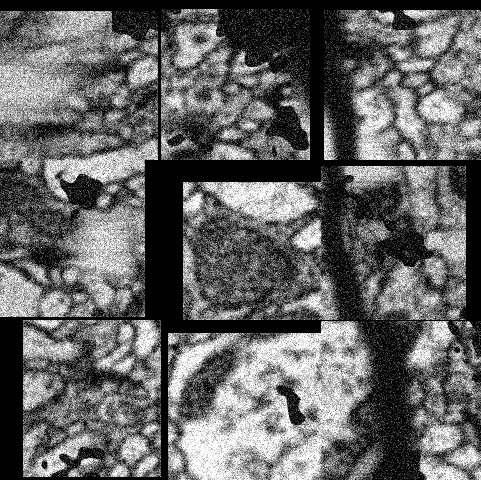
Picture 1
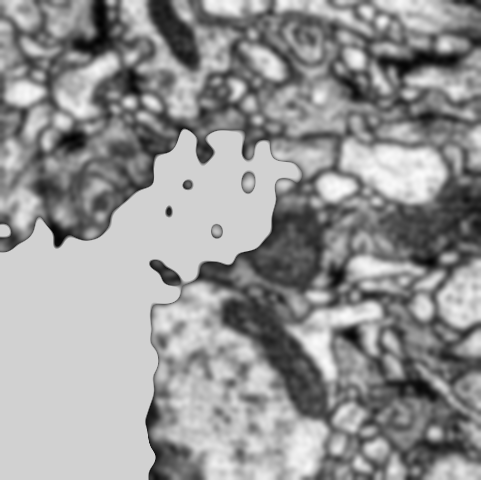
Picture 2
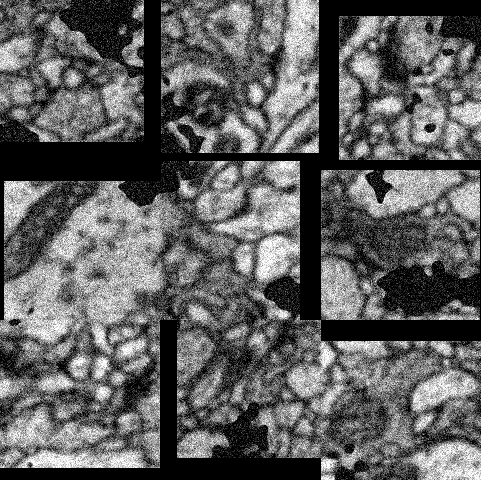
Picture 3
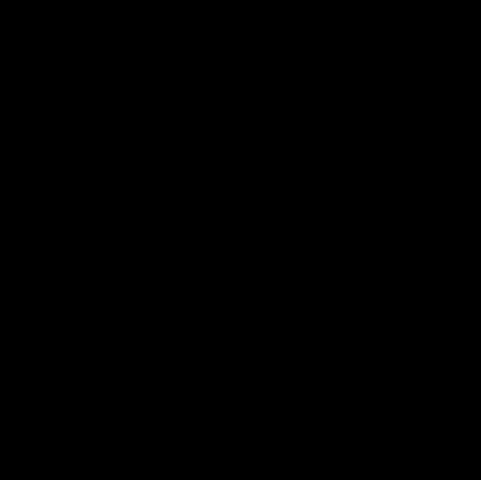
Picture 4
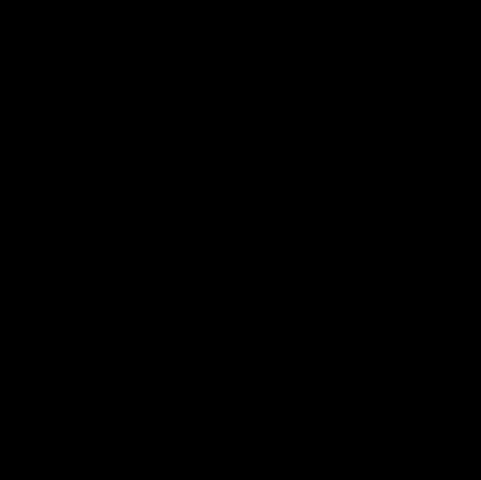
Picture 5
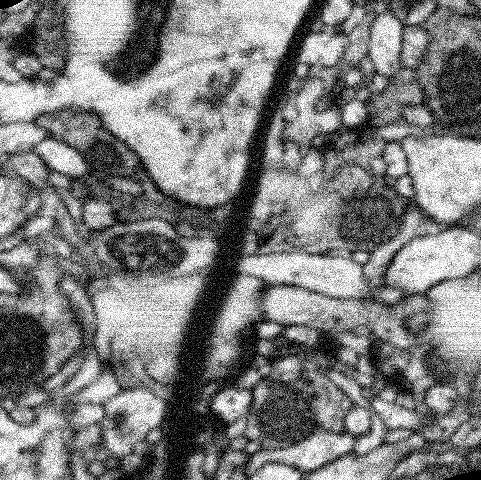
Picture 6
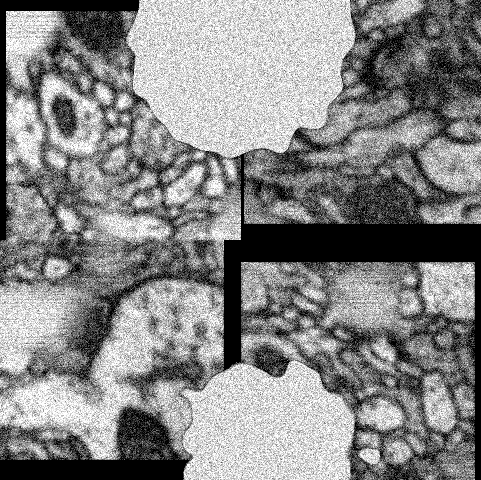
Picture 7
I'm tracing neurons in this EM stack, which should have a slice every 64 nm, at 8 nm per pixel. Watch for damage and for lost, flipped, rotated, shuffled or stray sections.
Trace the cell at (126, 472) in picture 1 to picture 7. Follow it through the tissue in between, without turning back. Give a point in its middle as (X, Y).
(396, 450)

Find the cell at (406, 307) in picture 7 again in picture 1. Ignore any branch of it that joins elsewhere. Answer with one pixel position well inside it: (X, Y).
(54, 305)

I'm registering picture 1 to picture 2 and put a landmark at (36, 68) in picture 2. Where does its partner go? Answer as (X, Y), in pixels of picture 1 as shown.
(425, 82)

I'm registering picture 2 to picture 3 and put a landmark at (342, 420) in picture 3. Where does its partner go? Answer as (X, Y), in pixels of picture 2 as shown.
(301, 253)

